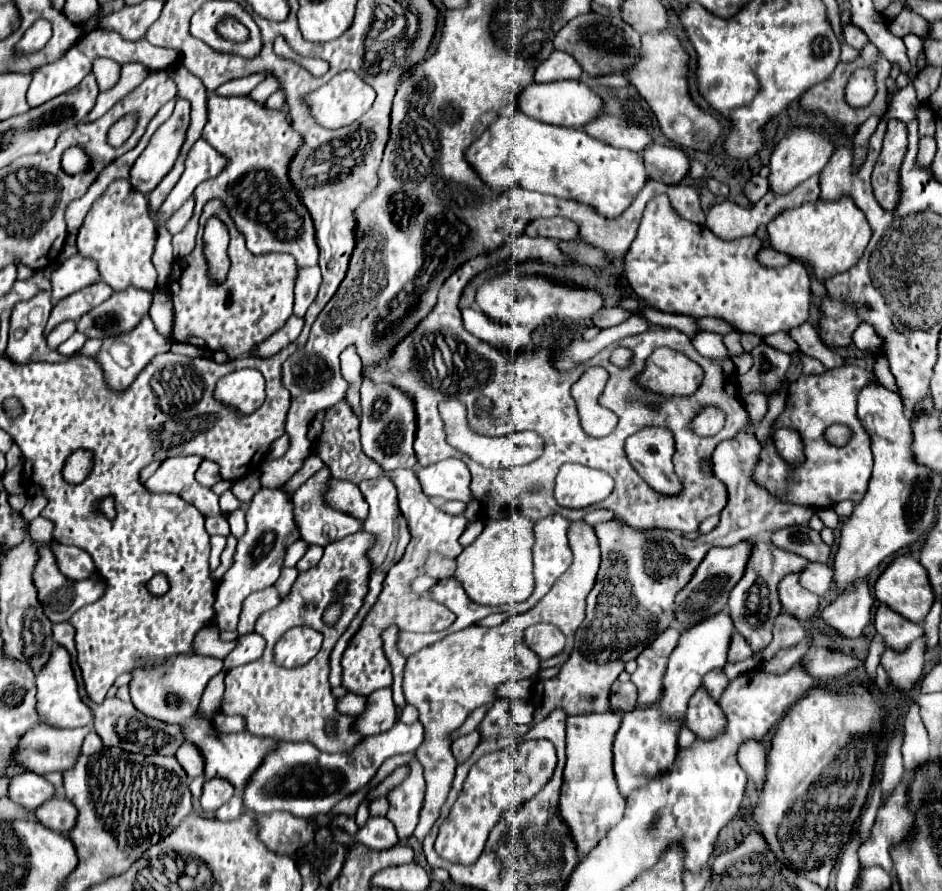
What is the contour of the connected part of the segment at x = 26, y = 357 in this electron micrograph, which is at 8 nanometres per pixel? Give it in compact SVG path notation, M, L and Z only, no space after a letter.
M40 291L29 301L16 305L16 309L12 311L10 339L6 347L8 359L20 365L32 363L32 361L56 363L69 359L60 355L58 351L48 349L46 345L44 327L50 311L52 311L50 291Z

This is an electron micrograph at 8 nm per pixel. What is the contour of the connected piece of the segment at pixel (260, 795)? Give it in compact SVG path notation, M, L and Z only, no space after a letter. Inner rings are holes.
M400 721L386 733L366 737L352 753L320 753L312 743L278 741L278 745L264 757L262 765L254 771L248 785L242 791L244 811L268 815L272 811L288 811L296 817L326 815L338 803L342 795L356 793L366 787L376 775L378 767L394 755L412 753L424 741L424 727L420 723L404 725Z

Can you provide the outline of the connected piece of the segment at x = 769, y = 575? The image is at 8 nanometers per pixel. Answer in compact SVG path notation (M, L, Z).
M766 541L756 543L756 553L752 553L752 561L748 561L748 569L744 571L744 577L738 581L738 585L732 589L728 601L728 613L734 621L734 627L748 641L754 653L760 653L772 641L772 627L782 611L782 603L778 597L778 583L788 573L802 571L806 565L808 561L800 555L778 549Z

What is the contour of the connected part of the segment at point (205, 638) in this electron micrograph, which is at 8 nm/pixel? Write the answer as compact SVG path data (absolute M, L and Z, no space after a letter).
M210 625L210 627L204 627L196 635L196 653L198 655L212 655L212 657L224 659L236 647L236 643L238 643L238 639L228 641L228 643L220 641L218 631L214 631L214 625Z

